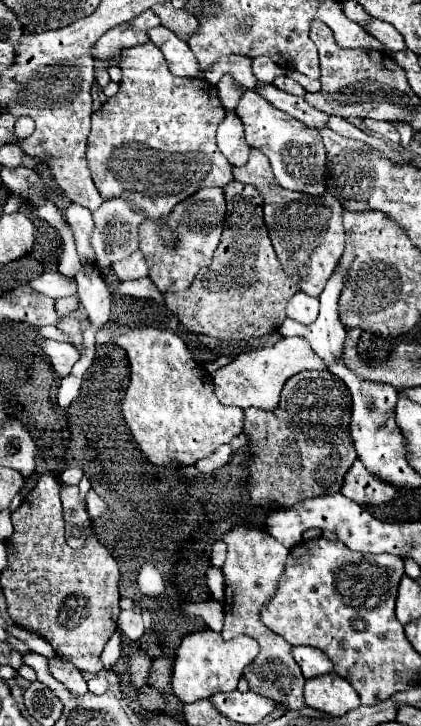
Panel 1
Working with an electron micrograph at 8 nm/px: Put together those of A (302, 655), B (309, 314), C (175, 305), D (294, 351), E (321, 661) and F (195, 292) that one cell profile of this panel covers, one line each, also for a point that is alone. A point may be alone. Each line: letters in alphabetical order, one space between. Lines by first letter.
A E
B
C F
D

